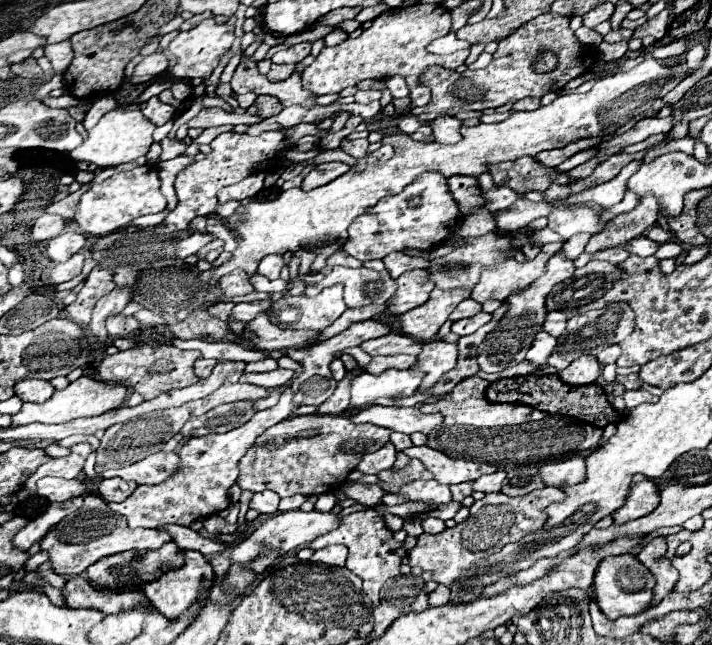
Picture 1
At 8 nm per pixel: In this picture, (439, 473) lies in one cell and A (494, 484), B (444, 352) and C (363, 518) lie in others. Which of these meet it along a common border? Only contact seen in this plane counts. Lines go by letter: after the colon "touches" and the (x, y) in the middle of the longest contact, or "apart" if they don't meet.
A: touches (485, 474)
B: apart
C: apart

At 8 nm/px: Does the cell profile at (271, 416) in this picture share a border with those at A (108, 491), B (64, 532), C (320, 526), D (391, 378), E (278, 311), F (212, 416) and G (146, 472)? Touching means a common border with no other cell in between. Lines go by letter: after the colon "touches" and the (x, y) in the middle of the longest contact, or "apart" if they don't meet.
A: touches (125, 498)
B: touches (127, 520)
C: apart
D: apart
E: apart
F: touches (224, 432)
G: touches (167, 476)

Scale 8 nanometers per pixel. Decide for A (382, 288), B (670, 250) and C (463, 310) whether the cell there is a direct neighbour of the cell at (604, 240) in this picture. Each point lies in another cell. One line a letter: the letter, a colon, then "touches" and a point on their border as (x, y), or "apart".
A: apart
B: apart
C: apart

